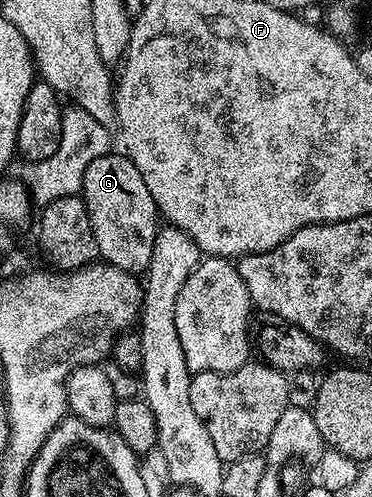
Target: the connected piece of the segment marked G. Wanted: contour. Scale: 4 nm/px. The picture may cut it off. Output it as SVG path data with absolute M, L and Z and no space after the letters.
M109 152L98 156L86 169L81 191L86 212L90 212L90 228L94 232L97 255L109 266L129 270L131 274L147 271L154 252L158 211L154 196L150 196L142 180L142 172L138 172L123 153Z

